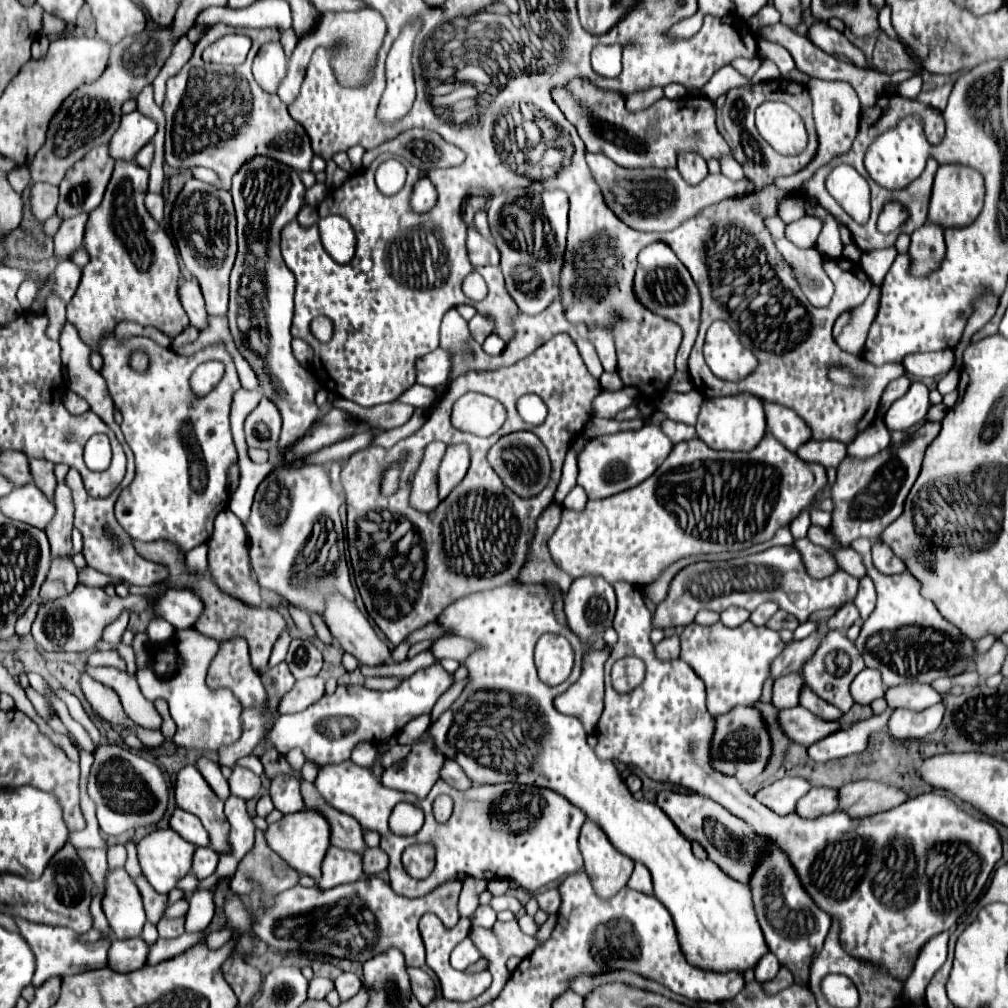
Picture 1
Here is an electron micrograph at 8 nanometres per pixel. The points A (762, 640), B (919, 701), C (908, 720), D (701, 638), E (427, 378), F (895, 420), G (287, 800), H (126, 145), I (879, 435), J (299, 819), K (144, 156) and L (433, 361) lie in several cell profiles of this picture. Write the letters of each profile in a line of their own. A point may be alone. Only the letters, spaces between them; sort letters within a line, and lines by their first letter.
A D
B
C
E L
F
G
H
I
J
K

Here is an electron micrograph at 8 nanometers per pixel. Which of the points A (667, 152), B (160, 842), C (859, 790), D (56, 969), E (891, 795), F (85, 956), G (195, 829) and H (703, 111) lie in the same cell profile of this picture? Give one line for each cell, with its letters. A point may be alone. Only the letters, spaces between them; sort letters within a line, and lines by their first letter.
A H
B
C E
D F
G

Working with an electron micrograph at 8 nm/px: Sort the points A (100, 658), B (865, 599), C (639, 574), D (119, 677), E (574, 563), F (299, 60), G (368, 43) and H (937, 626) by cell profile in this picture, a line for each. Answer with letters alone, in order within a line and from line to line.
A
B
C E
D
F G
H

